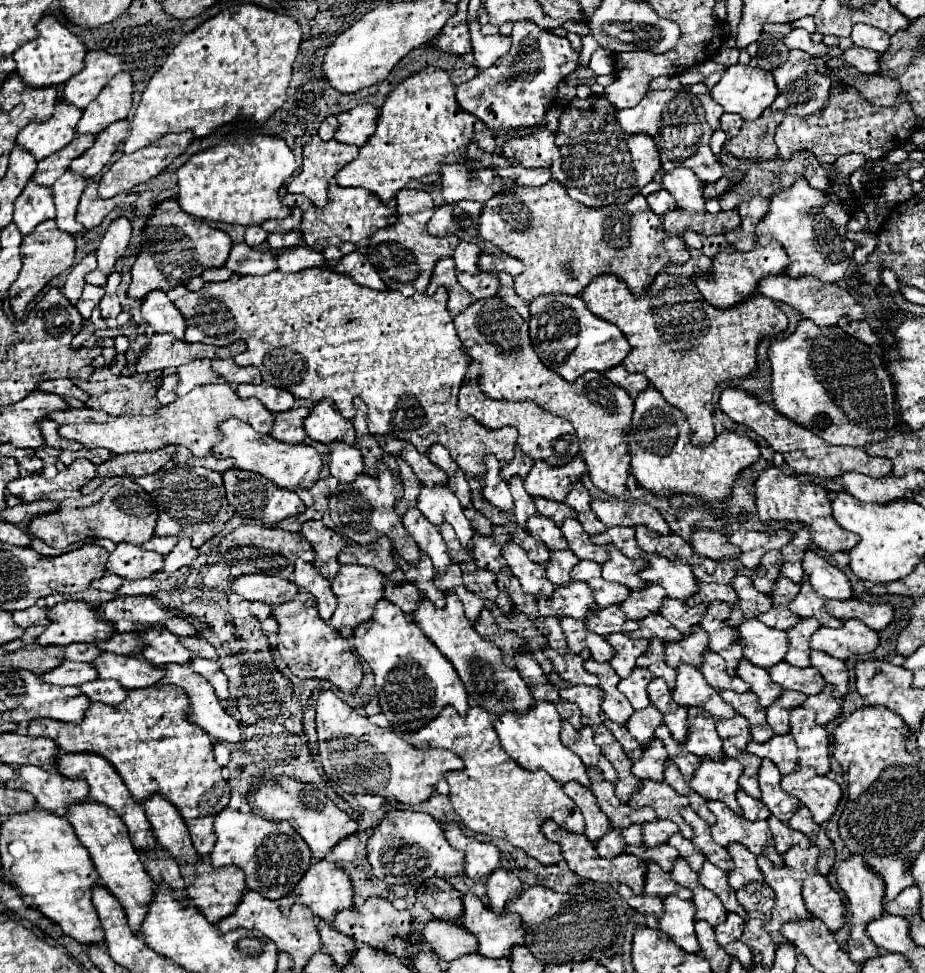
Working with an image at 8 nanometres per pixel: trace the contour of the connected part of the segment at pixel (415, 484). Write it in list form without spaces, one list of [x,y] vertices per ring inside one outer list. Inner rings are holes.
[[[396,456],[396,462],[400,466],[400,480],[404,484],[404,496],[396,504],[396,512],[402,516],[408,508],[416,506],[416,498],[418,498],[418,492],[420,492],[420,480],[414,476],[412,468],[400,456]]]

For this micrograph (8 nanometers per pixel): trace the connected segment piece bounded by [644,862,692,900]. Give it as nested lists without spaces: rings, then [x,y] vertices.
[[[648,862],[646,866],[648,866],[648,870],[646,870],[646,880],[644,880],[644,894],[646,894],[646,896],[666,898],[666,896],[670,896],[670,894],[676,894],[676,896],[686,898],[686,900],[692,898],[692,892],[690,892],[688,888],[672,882],[670,874],[664,872],[662,868],[658,868],[658,864]]]

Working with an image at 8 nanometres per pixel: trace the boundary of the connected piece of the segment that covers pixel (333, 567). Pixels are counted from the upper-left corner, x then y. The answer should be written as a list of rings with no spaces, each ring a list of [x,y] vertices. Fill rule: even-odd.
[[[308,520],[302,524],[302,530],[300,534],[312,544],[314,548],[314,554],[316,554],[316,560],[314,560],[314,566],[318,568],[318,572],[322,576],[326,576],[328,580],[332,580],[338,572],[338,552],[344,548],[346,540],[336,534],[334,530],[330,530],[328,526],[324,526],[320,520]]]

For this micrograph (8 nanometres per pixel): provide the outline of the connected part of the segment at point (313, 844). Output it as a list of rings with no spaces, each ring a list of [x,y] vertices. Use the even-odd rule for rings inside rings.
[[[274,778],[274,780],[260,782],[256,788],[248,792],[248,802],[250,802],[252,812],[262,818],[290,822],[290,826],[310,846],[314,860],[324,858],[334,844],[338,844],[342,838],[358,830],[358,824],[346,812],[342,812],[326,794],[322,794],[312,784],[296,782],[294,778],[282,778],[282,780]]]

